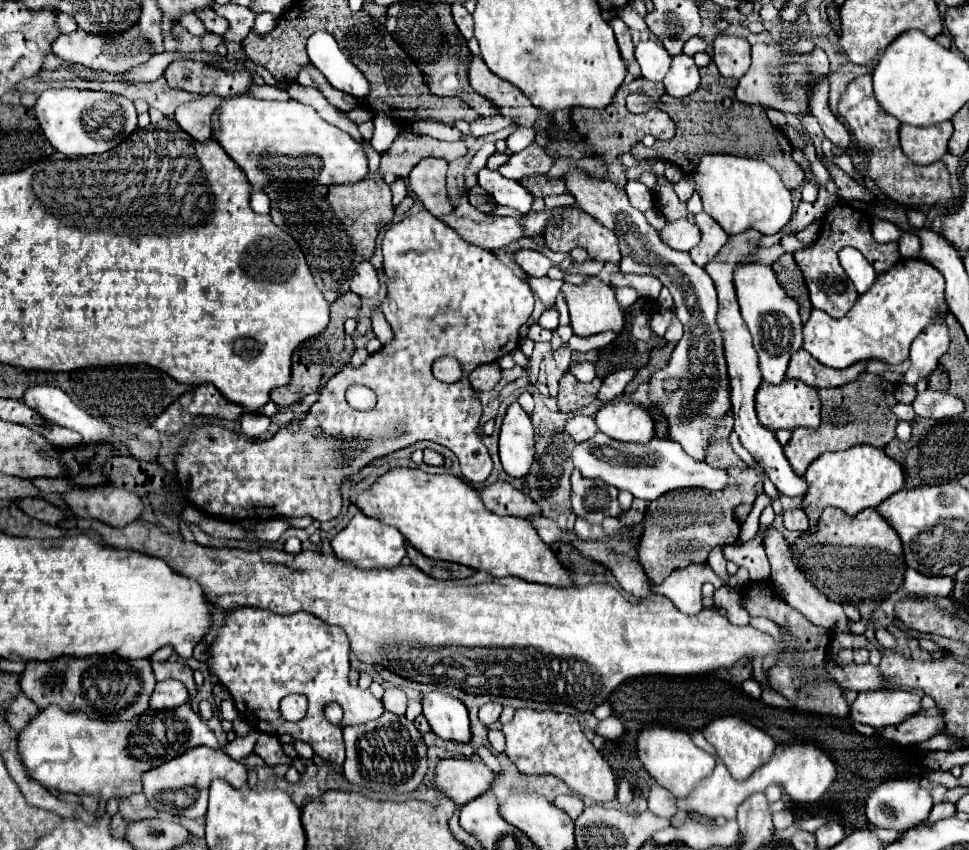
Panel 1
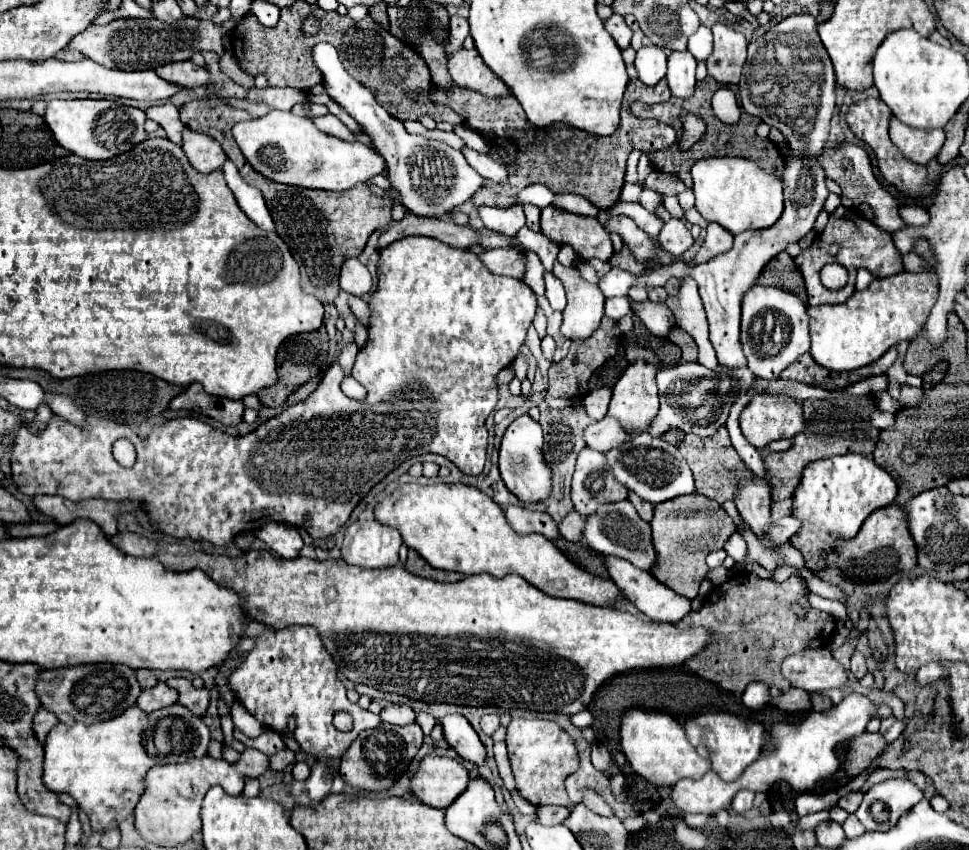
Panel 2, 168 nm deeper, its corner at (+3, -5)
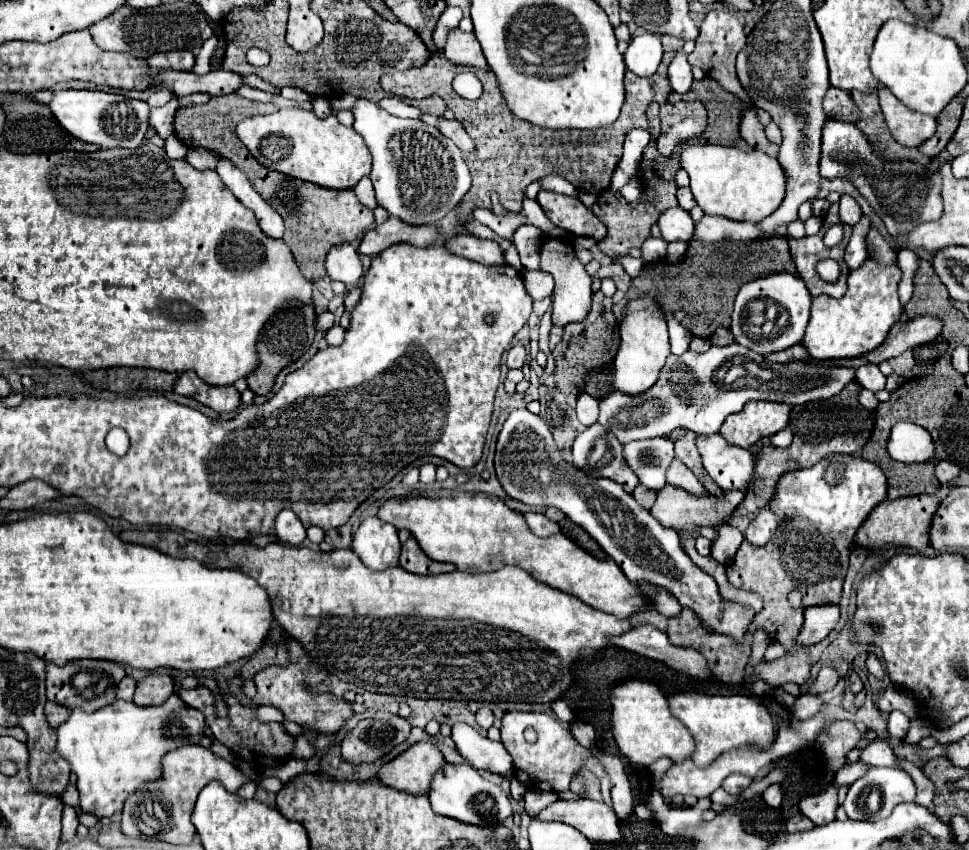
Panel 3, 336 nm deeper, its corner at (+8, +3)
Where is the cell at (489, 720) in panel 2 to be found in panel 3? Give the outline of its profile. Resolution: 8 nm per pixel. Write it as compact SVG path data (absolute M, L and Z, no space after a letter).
M482 707L482 709L478 709L478 711L476 711L476 721L478 721L478 725L480 725L480 727L490 729L490 727L492 727L492 723L494 723L494 715L492 715L492 711L490 711L488 707Z

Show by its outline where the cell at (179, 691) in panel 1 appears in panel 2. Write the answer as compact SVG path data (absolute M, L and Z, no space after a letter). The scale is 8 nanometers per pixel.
M157 683L155 687L151 689L145 689L139 699L137 699L137 705L145 711L145 713L151 713L151 711L157 711L157 709L163 709L163 707L169 707L177 703L177 691L171 689L167 683Z

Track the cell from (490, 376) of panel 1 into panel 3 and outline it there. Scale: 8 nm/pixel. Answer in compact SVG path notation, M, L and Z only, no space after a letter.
M514 345L514 347L508 351L508 355L506 355L506 365L508 365L508 369L518 369L518 367L524 365L524 361L526 361L526 349L524 349L522 345Z

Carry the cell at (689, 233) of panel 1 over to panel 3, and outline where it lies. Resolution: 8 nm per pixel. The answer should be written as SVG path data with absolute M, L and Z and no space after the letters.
M682 207L666 209L658 219L658 227L662 231L662 239L666 239L668 243L670 241L688 243L694 233L694 221L690 213L686 213Z

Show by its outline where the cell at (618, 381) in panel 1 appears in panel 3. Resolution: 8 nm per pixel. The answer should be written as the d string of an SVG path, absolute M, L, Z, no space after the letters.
M580 393L576 413L578 413L578 419L582 425L586 425L586 427L594 425L598 419L598 399L594 399L588 393Z

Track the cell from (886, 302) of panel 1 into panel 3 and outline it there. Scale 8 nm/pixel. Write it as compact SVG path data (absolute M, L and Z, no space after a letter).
M868 259L862 267L856 271L850 271L848 275L848 291L844 297L834 299L828 295L818 295L812 299L812 315L806 329L806 335L802 339L802 345L808 349L808 353L814 359L820 361L858 357L864 355L876 347L882 345L892 325L896 325L902 317L902 303L898 299L898 283L902 279L902 271L898 265L876 265L872 259Z

